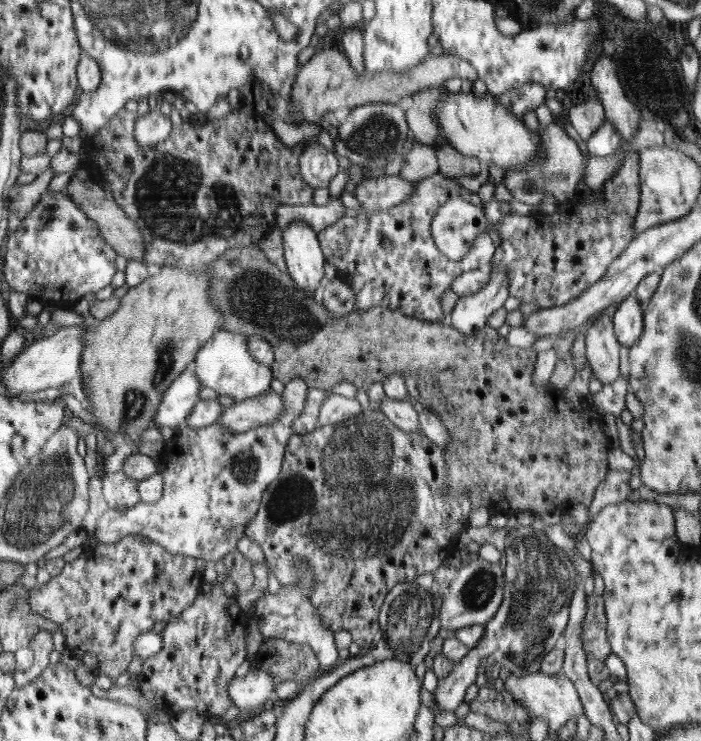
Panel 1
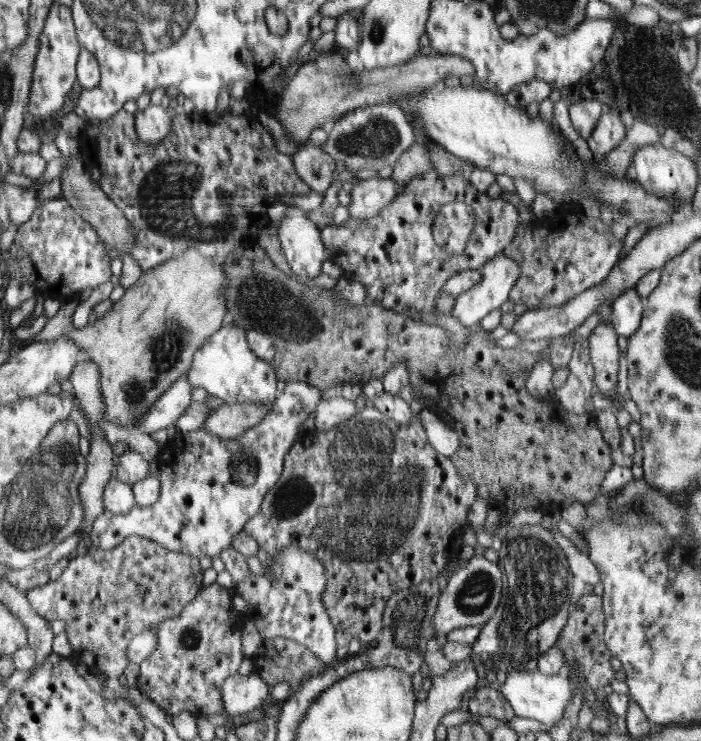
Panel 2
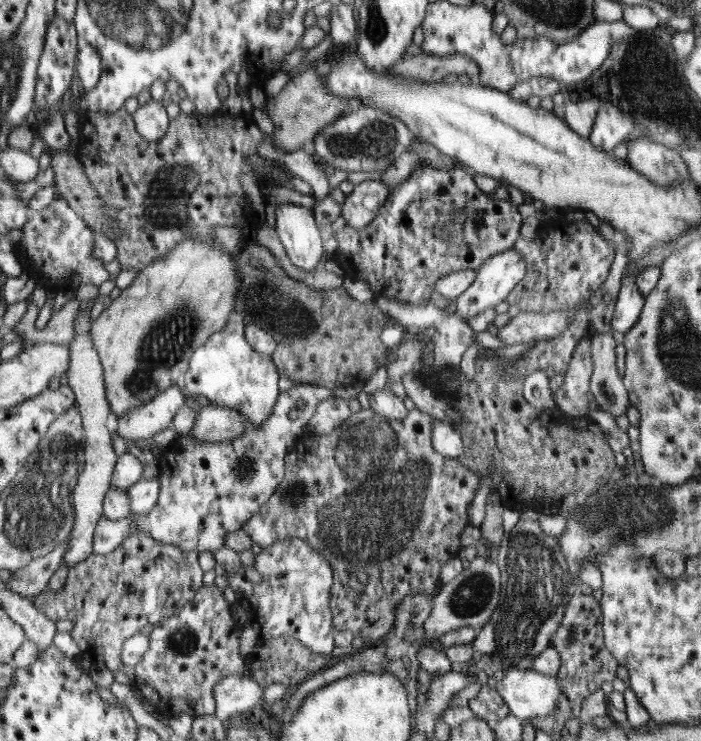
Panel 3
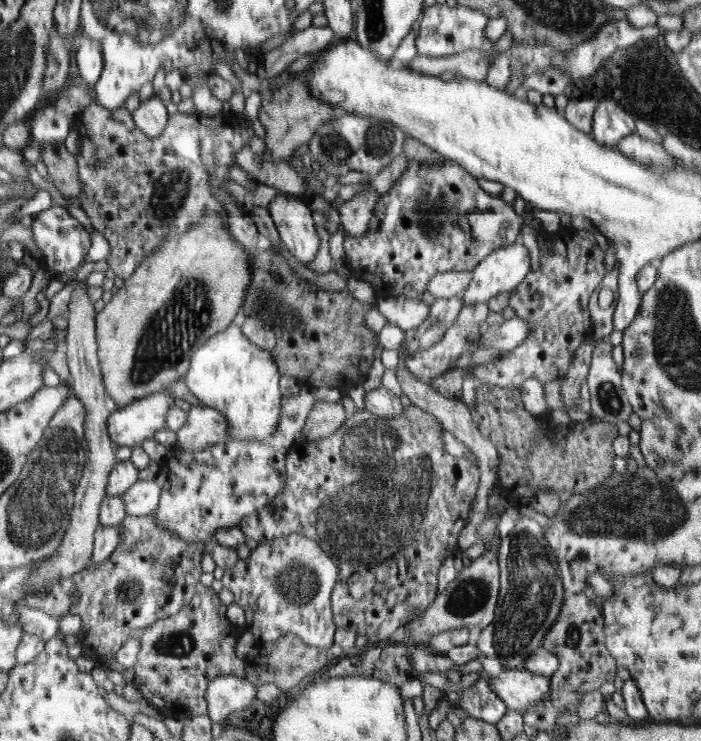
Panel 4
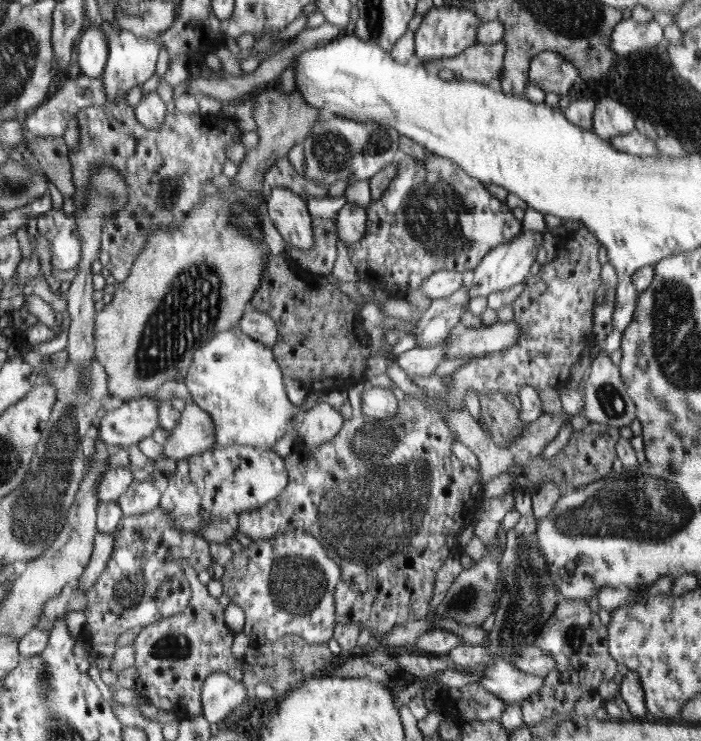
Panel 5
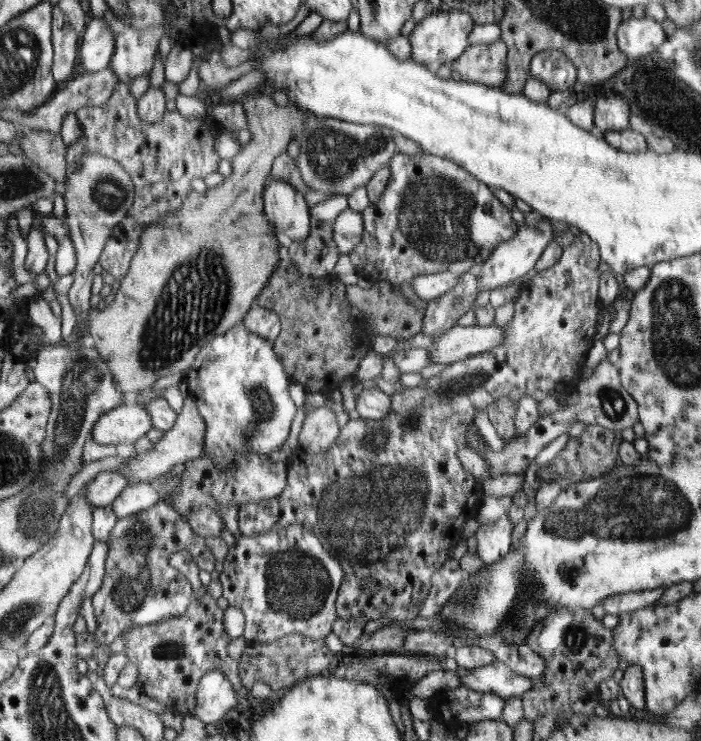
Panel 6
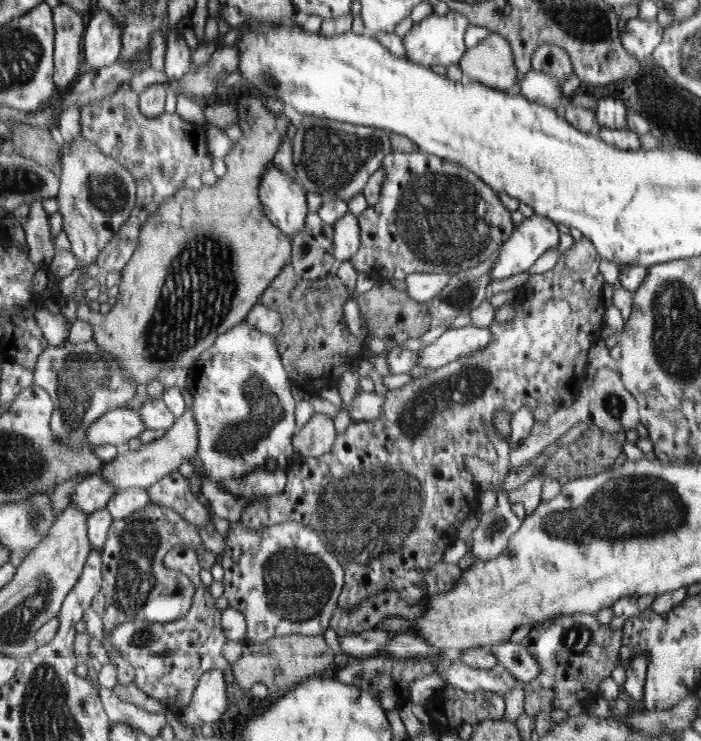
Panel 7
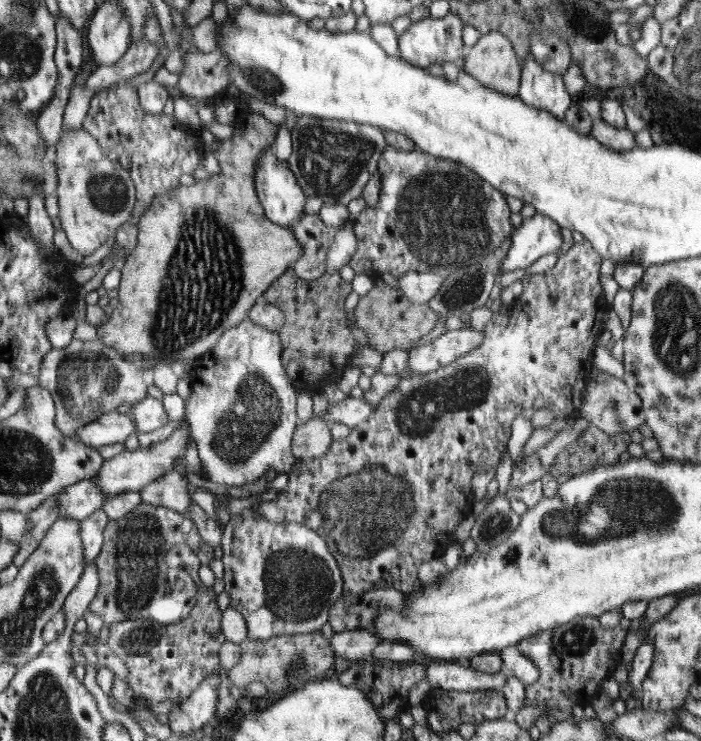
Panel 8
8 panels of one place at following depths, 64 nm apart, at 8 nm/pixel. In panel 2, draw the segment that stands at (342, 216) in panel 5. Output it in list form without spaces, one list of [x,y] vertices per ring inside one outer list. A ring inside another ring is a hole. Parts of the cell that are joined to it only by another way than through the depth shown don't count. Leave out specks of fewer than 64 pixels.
[[[390,177],[355,181],[348,206],[350,217],[364,220],[376,216],[379,210],[382,210],[401,193],[403,187],[404,184]]]

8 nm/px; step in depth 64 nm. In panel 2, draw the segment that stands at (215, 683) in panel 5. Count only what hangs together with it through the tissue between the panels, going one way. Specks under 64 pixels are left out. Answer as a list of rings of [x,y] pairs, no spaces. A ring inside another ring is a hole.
[[[258,673],[229,676],[221,686],[224,712],[231,718],[234,715],[245,714],[262,707],[270,700],[269,683]]]

